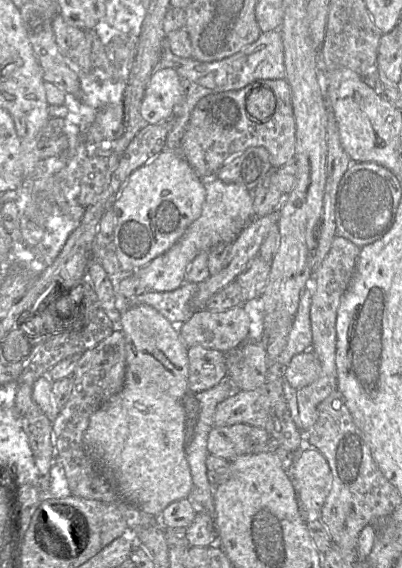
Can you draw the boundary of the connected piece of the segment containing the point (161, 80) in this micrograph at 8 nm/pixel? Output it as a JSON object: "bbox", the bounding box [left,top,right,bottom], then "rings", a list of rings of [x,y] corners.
{"bbox":[140,66,182,124],"rings":[[[159,66],[151,75],[142,98],[140,113],[147,124],[172,118],[182,98],[180,78],[174,68]]]}

